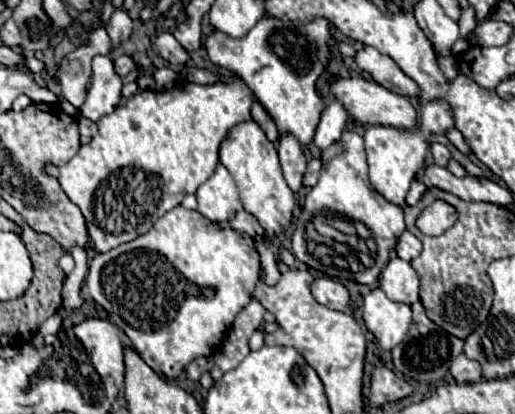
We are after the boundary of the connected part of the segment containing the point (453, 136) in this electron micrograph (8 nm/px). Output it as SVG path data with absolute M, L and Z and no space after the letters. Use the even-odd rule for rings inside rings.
M450 130L450 134L446 134L446 136L448 136L448 140L450 140L462 154L466 154L466 156L472 154L472 150L468 148L468 144L464 142L464 138L462 138L462 134L460 134L458 130Z

